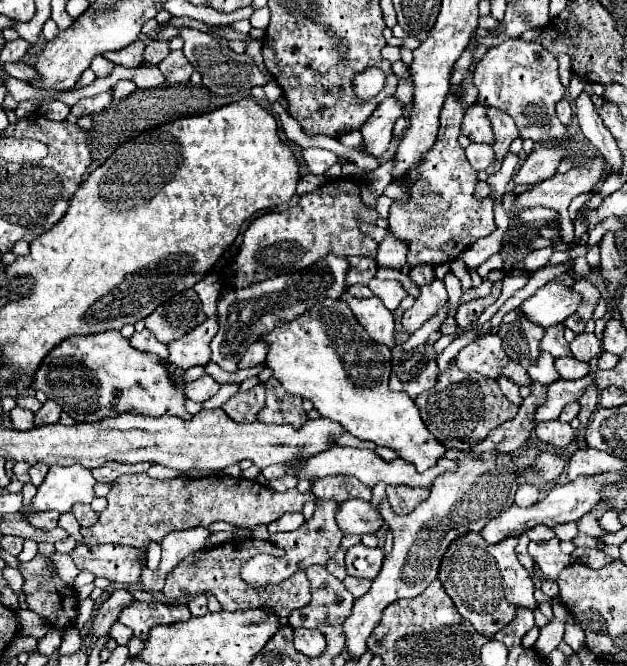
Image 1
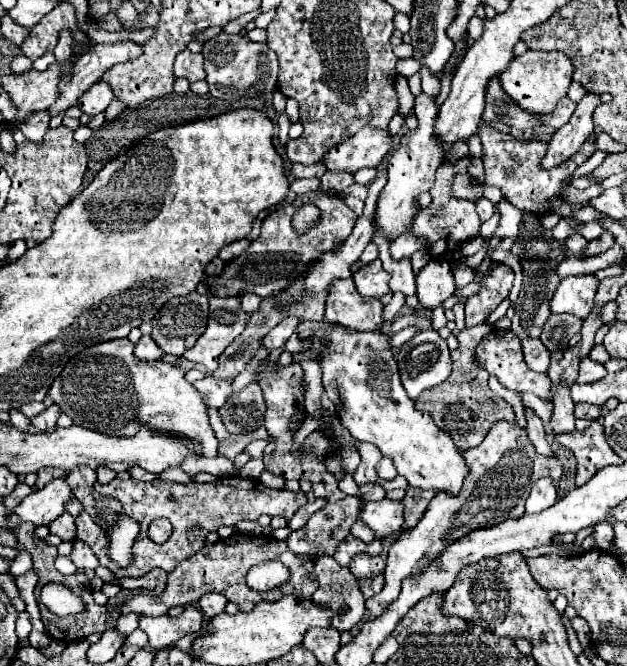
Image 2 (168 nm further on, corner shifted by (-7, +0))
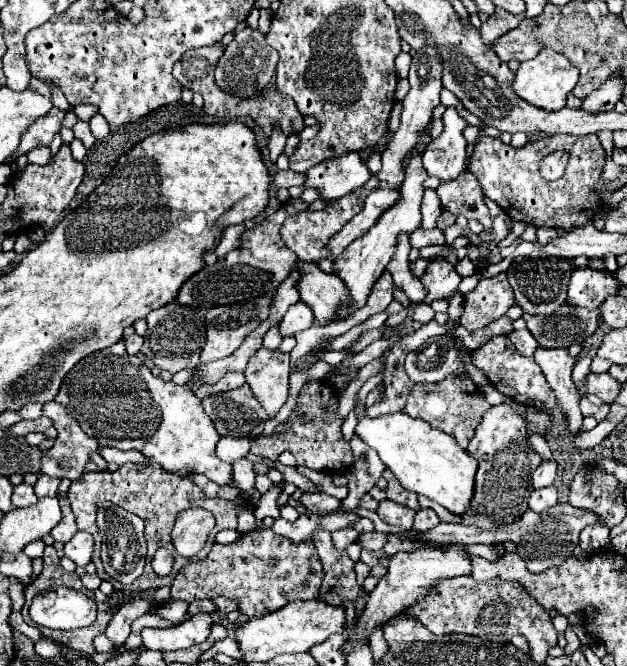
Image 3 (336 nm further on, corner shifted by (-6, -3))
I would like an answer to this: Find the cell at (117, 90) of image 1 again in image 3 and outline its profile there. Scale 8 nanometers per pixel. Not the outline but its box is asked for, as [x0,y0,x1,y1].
[90,115,110,139]

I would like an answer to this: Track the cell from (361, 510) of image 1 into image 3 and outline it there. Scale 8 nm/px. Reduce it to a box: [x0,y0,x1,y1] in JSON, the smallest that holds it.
[376,499,414,529]

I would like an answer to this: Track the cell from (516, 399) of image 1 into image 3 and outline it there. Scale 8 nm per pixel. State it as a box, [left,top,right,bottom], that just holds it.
[532,461,556,489]

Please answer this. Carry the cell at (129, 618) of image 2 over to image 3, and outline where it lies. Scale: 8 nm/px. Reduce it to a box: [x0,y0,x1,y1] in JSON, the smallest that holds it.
[154,601,188,621]

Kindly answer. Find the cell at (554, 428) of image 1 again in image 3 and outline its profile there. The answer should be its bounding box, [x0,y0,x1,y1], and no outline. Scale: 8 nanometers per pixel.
[534,347,582,433]

